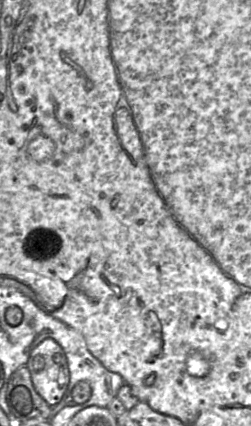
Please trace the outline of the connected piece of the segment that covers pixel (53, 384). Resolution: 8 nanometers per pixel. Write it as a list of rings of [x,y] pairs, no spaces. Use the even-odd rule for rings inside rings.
[[[53,339],[40,342],[30,353],[26,364],[37,393],[51,407],[59,403],[67,391],[69,369],[61,346]]]

